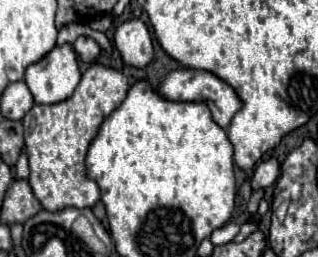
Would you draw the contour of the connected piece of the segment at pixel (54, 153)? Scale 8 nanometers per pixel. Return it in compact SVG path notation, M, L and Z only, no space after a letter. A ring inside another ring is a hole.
M94 62L82 74L80 84L70 98L56 104L34 104L32 110L26 112L22 124L30 158L28 180L36 198L46 210L54 212L64 206L92 208L100 200L100 188L94 180L88 178L84 158L102 120L122 104L126 92L128 80L122 72Z

